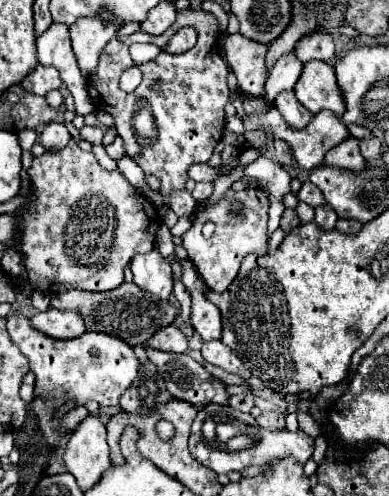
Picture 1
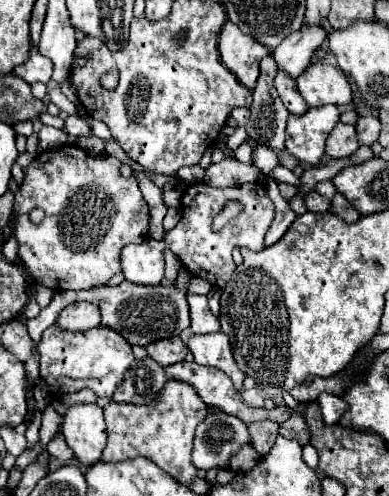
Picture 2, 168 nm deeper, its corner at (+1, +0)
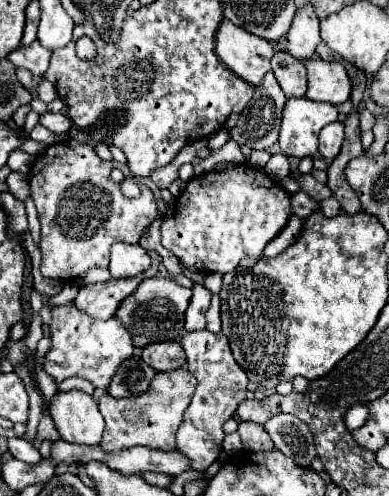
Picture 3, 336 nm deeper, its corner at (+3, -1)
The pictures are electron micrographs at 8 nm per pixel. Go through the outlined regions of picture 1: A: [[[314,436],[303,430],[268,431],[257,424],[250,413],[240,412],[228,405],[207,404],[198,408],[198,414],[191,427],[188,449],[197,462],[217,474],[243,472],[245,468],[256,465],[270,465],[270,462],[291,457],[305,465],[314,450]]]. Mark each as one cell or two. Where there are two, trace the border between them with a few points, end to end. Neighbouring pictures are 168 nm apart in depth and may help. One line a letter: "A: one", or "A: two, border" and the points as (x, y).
A: one

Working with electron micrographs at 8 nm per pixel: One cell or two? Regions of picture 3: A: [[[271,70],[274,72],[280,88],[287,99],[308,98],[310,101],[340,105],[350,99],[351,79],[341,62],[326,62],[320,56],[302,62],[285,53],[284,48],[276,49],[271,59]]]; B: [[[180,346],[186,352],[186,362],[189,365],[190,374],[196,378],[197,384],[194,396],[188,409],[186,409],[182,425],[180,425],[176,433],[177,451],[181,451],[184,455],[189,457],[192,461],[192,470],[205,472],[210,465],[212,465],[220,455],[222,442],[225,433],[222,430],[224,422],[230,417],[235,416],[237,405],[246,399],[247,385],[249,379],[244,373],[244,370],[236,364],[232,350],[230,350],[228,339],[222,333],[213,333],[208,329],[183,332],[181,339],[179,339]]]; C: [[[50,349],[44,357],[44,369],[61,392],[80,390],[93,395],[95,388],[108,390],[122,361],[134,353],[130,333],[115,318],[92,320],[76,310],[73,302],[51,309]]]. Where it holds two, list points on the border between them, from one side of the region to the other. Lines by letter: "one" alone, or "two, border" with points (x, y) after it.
A: two, border (305, 62), (306, 80), (305, 97)
B: one
C: two, border (58, 384), (70, 376), (79, 376), (85, 378), (94, 388)

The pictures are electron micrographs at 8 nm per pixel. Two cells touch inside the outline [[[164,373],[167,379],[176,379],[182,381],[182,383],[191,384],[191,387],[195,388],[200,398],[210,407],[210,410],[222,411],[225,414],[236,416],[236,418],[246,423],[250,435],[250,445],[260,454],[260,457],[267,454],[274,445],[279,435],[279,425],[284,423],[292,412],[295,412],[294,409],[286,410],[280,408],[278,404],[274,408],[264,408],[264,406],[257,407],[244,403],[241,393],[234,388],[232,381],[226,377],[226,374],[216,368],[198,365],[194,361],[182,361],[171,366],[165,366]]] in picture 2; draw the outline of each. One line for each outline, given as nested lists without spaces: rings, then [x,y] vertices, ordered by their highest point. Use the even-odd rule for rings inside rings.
[[[182,361],[172,364],[171,366],[165,366],[164,373],[167,379],[176,379],[182,381],[182,383],[191,384],[191,387],[195,388],[195,391],[200,395],[200,398],[202,398],[205,404],[210,407],[210,410],[222,411],[225,414],[236,416],[236,418],[239,418],[247,425],[251,424],[251,422],[263,420],[270,420],[280,425],[285,422],[292,412],[295,412],[294,409],[286,410],[280,408],[278,404],[276,404],[274,408],[264,408],[264,406],[257,407],[244,403],[241,393],[234,388],[232,381],[226,377],[226,374],[216,368],[198,365],[194,361]]]
[[[270,420],[251,422],[247,425],[250,435],[250,445],[260,454],[260,457],[270,451],[279,435],[279,424]]]

